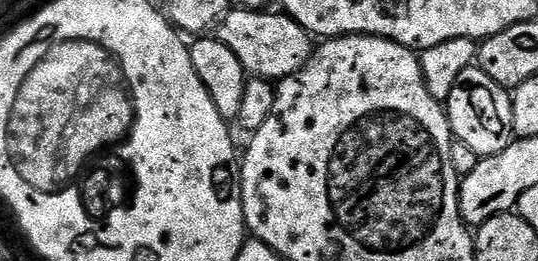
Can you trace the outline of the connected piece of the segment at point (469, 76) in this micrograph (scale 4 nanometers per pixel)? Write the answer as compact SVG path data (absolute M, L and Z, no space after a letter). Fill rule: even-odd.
M476 65L463 69L463 73L459 73L459 81L455 81L455 89L451 89L451 97L447 101L447 114L454 136L460 142L471 145L471 149L475 149L475 153L479 157L494 155L507 149L515 138L511 125L510 92L506 88L500 87L495 81L491 81L491 77L487 77L487 73L483 73Z

